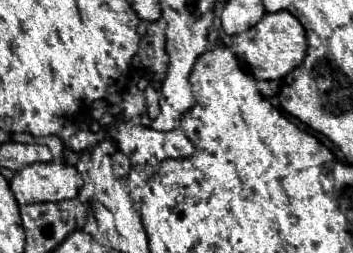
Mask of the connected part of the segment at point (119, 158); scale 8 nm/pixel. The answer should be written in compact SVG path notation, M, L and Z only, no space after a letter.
M117 151L117 153L111 157L111 165L113 165L115 173L117 173L119 177L123 177L123 175L127 173L127 169L129 169L129 159L127 159L121 151Z

